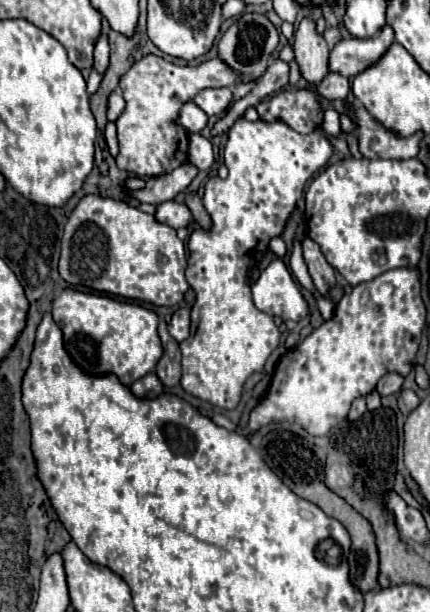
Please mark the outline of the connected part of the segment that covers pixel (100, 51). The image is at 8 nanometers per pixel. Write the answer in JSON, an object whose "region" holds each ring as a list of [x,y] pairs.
{"region":[[[100,36],[96,48],[94,48],[94,70],[98,70],[98,74],[104,74],[108,70],[108,42],[104,36]]]}

